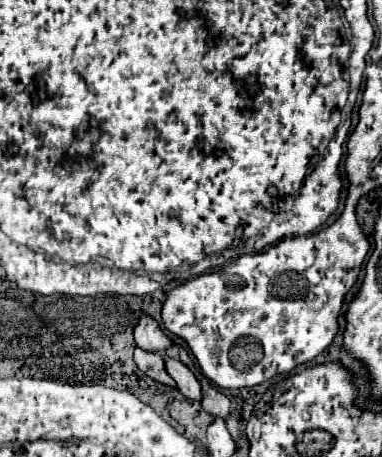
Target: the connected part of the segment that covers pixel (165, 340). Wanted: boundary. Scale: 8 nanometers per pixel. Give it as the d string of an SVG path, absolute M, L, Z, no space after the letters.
M142 313L138 325L134 327L134 339L138 347L156 353L164 353L172 345L170 337L162 331L160 323L150 313Z

